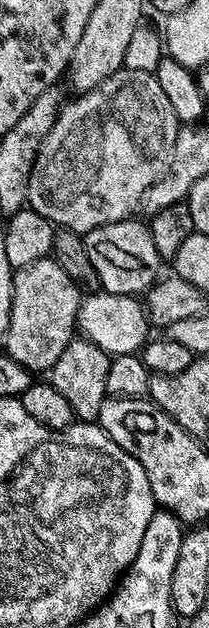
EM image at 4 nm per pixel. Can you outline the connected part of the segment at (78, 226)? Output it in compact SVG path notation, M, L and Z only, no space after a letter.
M123 68L114 72L114 76L98 84L98 88L83 91L69 106L67 103L61 109L54 128L50 128L50 136L46 136L34 160L28 206L53 227L73 230L81 236L99 226L131 219L137 213L142 196L154 183L162 180L162 176L166 176L181 125L155 73Z

